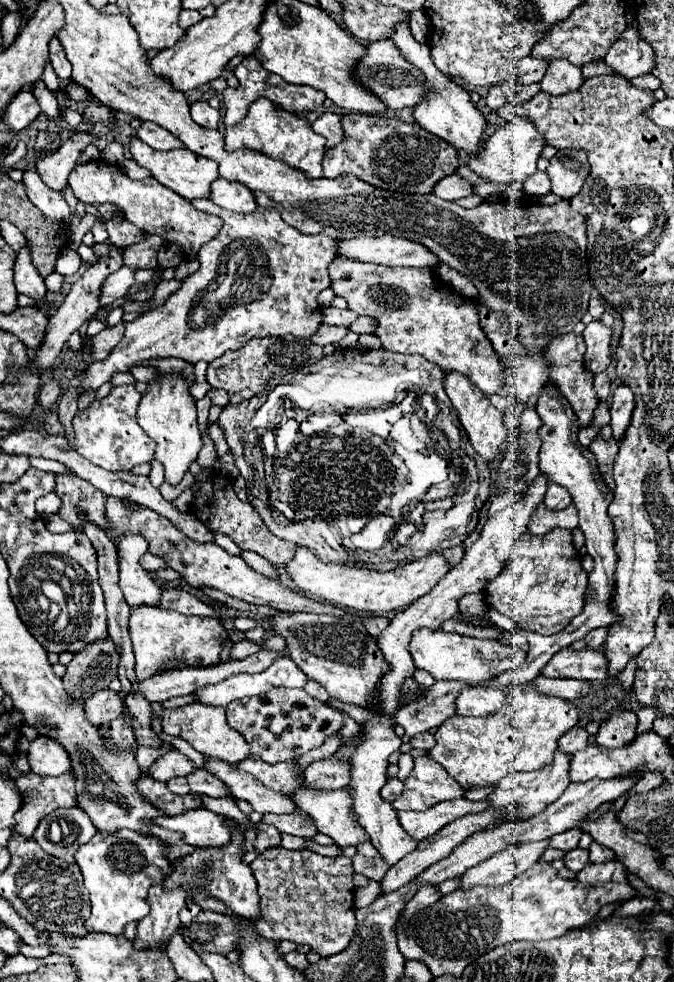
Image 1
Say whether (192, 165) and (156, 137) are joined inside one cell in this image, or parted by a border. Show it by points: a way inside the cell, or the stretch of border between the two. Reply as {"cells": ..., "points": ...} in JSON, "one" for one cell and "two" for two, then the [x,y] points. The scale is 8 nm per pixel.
{"cells":"two","points":[[135,135],[138,135],[142,142],[151,146],[154,150],[168,151],[185,147]]}

